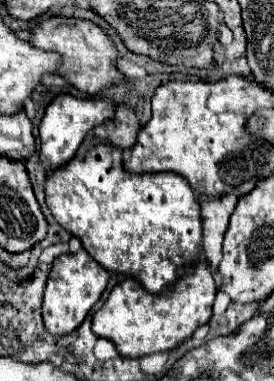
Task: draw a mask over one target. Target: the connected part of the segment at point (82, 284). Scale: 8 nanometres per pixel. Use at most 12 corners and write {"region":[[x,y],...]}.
{"region":[[86,250],[56,258],[42,318],[72,334],[100,300],[108,272]]}

